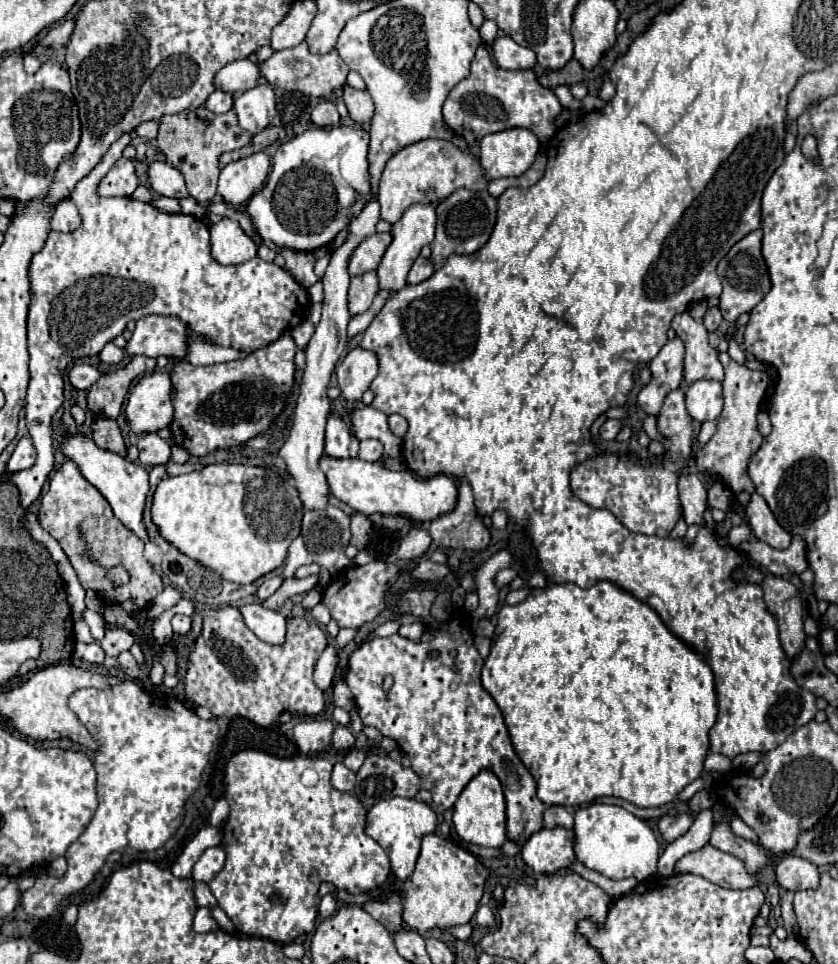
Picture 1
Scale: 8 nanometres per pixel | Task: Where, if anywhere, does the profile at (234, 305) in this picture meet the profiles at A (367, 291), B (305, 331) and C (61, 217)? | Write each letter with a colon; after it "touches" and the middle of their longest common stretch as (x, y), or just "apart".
A: apart
B: touches (298, 323)
C: touches (79, 217)

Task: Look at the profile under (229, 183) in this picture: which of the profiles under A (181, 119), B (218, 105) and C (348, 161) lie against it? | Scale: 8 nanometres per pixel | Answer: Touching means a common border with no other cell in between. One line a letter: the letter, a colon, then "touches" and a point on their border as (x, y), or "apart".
A: touches (218, 179)
B: apart
C: touches (263, 184)

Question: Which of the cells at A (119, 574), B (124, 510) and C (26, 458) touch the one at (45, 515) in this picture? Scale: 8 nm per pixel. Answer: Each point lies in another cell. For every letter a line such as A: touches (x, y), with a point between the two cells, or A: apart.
A: touches (110, 581)
B: touches (105, 499)
C: apart

